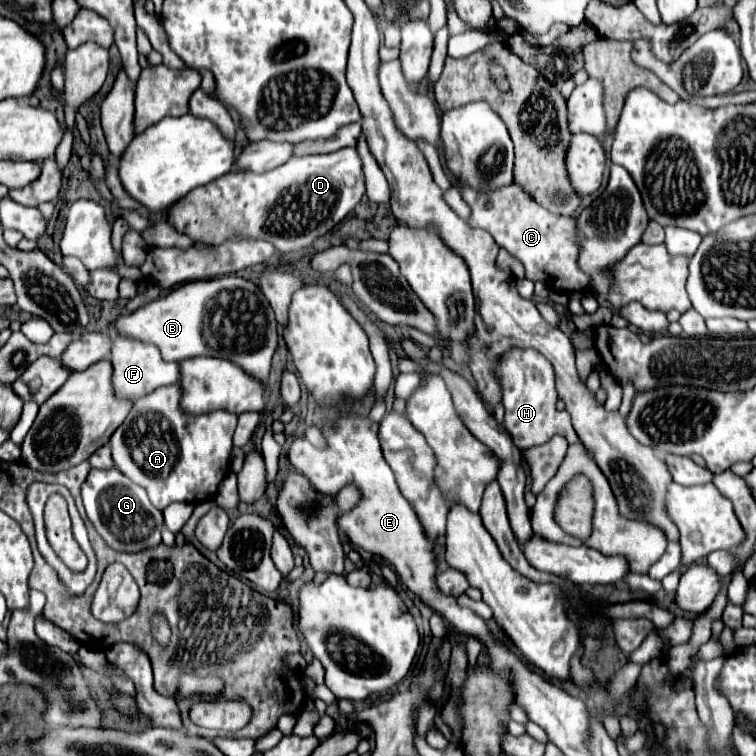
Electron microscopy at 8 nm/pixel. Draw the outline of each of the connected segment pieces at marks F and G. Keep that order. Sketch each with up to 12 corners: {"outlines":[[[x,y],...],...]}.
{"outlines":[[[114,337],[112,387],[136,401],[180,379],[158,347]],[[116,467],[90,469],[82,501],[114,551],[162,543],[162,511]]]}

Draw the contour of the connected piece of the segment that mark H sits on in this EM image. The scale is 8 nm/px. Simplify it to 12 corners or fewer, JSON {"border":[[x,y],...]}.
{"border":[[532,349],[498,363],[504,427],[518,449],[556,433],[578,443],[556,411],[552,365]]}

